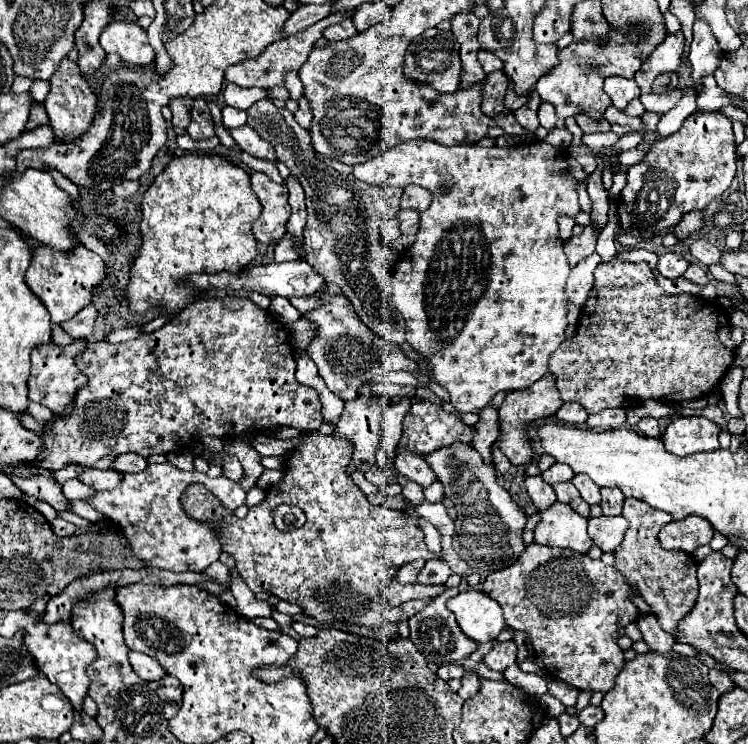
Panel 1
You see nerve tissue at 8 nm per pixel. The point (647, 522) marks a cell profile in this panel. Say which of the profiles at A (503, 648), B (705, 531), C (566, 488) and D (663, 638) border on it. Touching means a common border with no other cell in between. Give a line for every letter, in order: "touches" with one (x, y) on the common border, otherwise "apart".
A: apart
B: touches (668, 549)
C: apart
D: touches (661, 625)

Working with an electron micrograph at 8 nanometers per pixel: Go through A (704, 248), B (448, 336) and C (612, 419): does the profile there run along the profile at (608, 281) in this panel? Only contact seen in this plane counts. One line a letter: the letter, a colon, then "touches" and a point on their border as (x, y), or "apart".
A: apart
B: touches (552, 353)
C: touches (608, 407)

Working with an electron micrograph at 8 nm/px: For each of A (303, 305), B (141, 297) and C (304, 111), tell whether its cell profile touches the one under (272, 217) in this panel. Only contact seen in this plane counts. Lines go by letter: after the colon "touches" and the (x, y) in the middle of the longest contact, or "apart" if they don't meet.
A: apart
B: touches (260, 209)
C: apart

